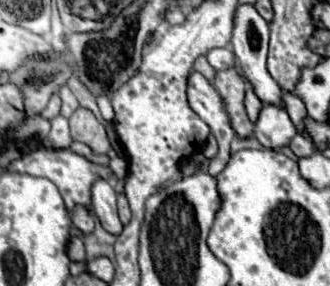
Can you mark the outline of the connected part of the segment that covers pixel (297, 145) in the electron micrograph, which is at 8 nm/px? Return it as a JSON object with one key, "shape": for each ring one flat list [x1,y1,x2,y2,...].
{"shape":[[296,134,294,138,292,138,292,142,288,144,288,148,298,156,298,158,302,158,302,156,310,156,314,150,312,150,312,142,308,140,308,138,304,138,302,134]]}

